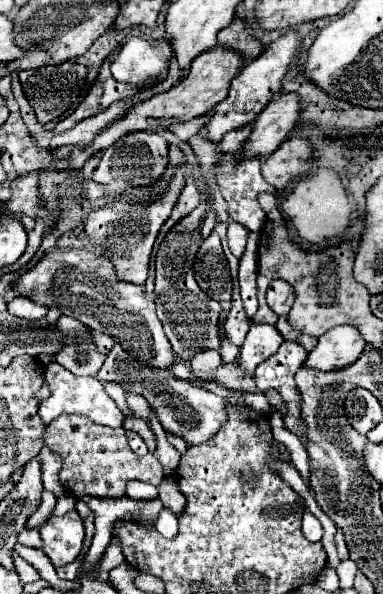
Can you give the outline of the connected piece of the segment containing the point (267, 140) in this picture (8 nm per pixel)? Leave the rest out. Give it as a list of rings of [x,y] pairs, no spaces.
[[[279,94],[279,98],[273,98],[257,116],[251,134],[243,142],[241,154],[245,158],[269,156],[293,130],[295,118],[299,118],[299,102],[295,102],[291,94]]]

